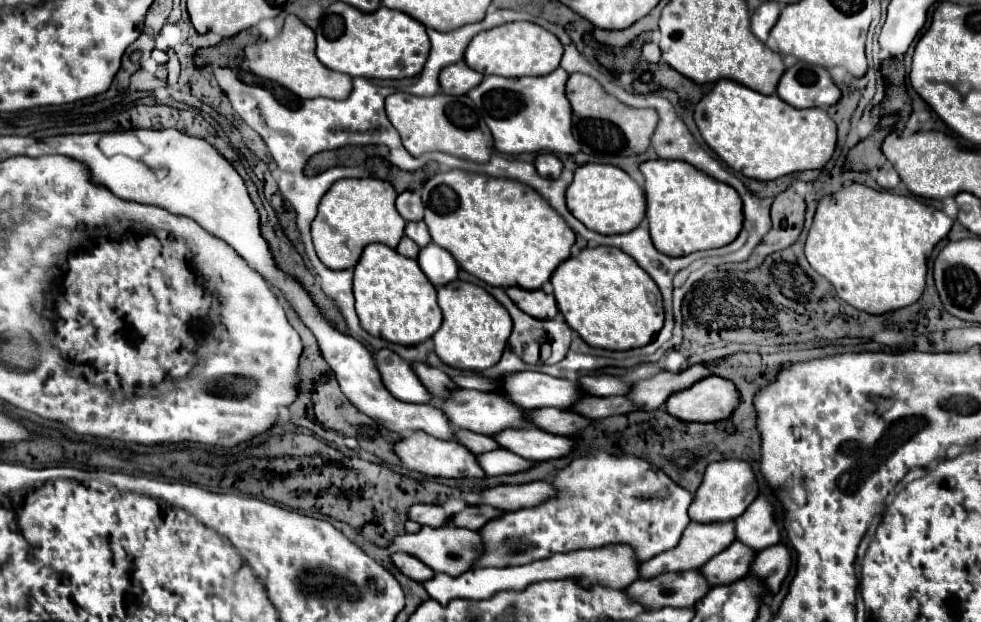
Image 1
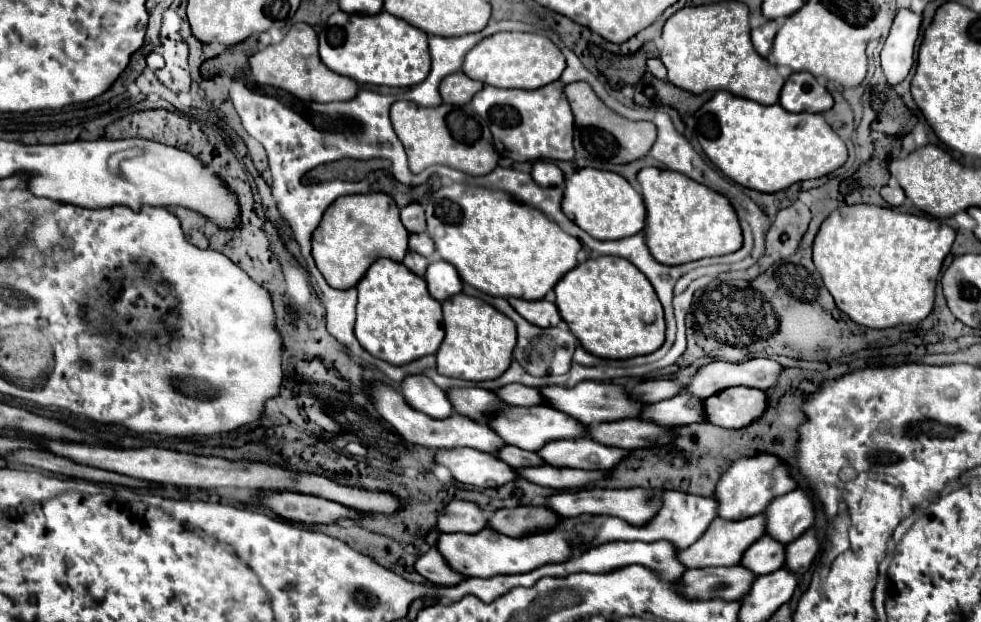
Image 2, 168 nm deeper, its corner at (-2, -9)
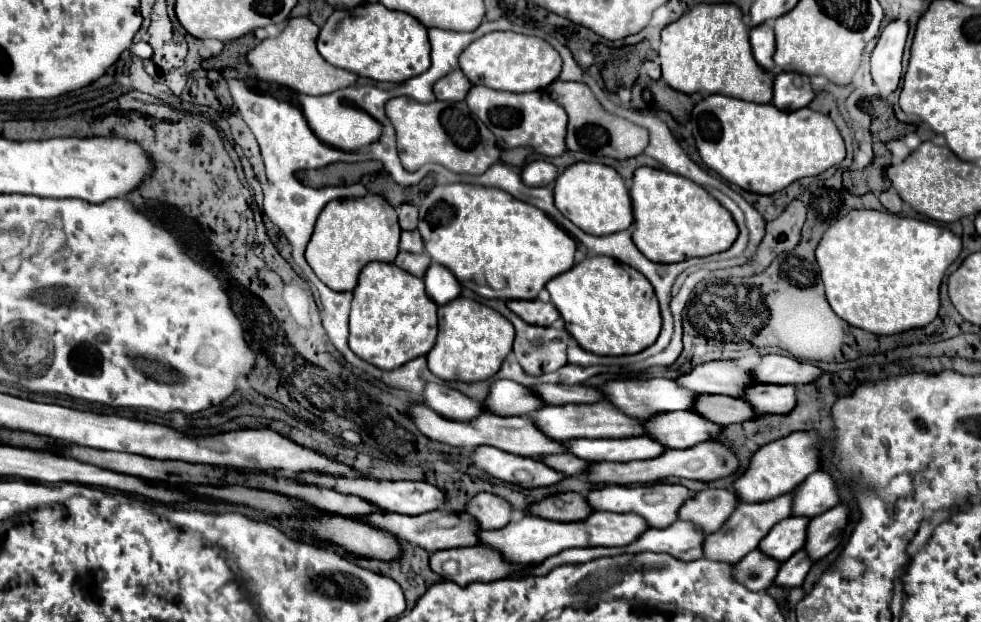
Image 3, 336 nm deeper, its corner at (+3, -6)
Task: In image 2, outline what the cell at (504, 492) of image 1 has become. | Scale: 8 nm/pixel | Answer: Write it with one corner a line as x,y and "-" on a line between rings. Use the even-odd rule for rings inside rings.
579,489
579,491
561,491
561,493
553,493
549,497
545,497
543,505
547,509
551,509
553,513
561,515
561,517
573,517
573,515
583,515
583,513
591,513
591,515
615,515
625,519
631,525
645,525
645,521
649,521
659,507
659,489

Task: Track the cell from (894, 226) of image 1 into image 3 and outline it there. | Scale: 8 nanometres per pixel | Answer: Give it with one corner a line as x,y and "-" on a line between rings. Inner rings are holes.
856,210
828,226
816,248
816,260
832,310
856,328
890,336
924,328
938,316
940,284
960,252
960,236
936,222

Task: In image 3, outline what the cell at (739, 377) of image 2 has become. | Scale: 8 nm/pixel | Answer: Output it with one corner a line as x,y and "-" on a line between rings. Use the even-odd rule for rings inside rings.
770,354
760,360
760,364
754,368
754,376
758,382
768,384
810,384
816,378
820,378
824,370
810,362
800,362
790,356

